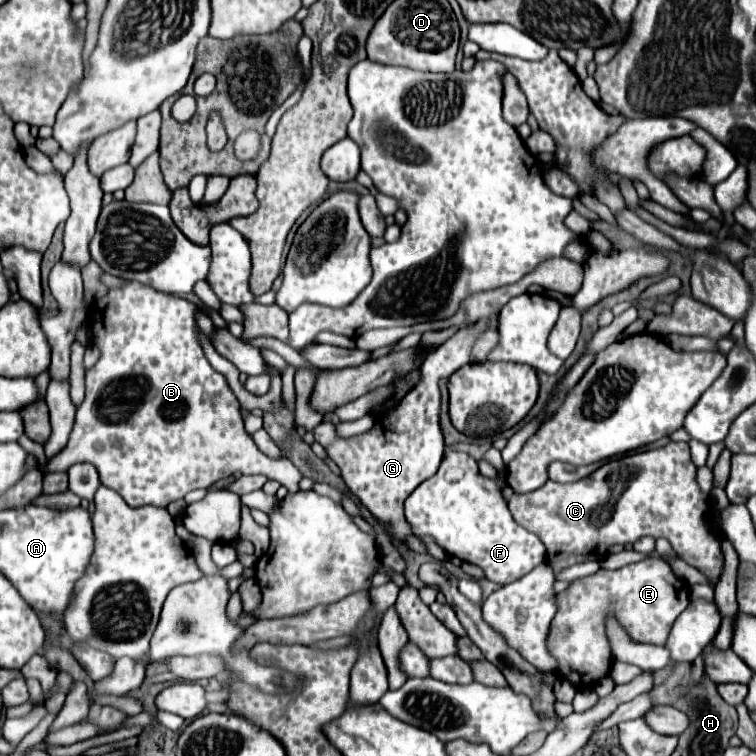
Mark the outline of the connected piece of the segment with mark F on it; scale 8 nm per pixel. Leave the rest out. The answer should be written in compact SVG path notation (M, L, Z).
M444 452L438 472L432 478L428 478L426 482L422 482L406 498L404 512L406 512L408 524L412 526L414 536L434 538L434 542L440 548L444 548L450 556L456 556L464 562L480 566L486 572L488 580L498 582L498 584L510 584L510 582L522 578L524 574L528 574L538 564L542 564L546 560L546 548L540 542L540 538L536 538L536 534L518 526L514 522L514 518L510 516L510 510L508 510L508 506L500 494L500 486L498 486L502 476L504 476L504 468L498 470L496 480L484 478L484 476L480 476L478 462L472 456L468 456L464 452Z

